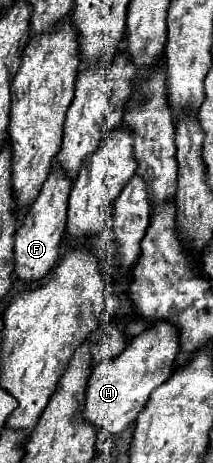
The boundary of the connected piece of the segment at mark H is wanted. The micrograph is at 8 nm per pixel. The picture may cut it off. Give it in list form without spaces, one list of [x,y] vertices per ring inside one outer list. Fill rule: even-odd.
[[[169,321],[153,323],[141,335],[133,337],[127,349],[117,359],[99,363],[93,369],[87,383],[83,417],[93,425],[103,427],[111,435],[121,433],[127,425],[131,425],[137,419],[139,411],[149,401],[151,391],[171,377],[177,355],[179,331],[175,329],[175,325]]]

